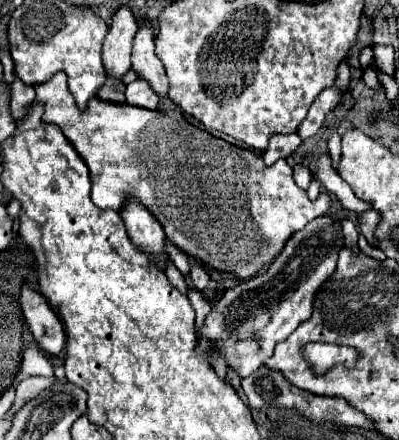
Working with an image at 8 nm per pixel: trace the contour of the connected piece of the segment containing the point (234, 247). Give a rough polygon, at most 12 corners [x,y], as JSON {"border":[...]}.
{"border":[[64,73],[32,105],[96,207],[140,199],[188,257],[252,277],[330,211],[284,159]]}

